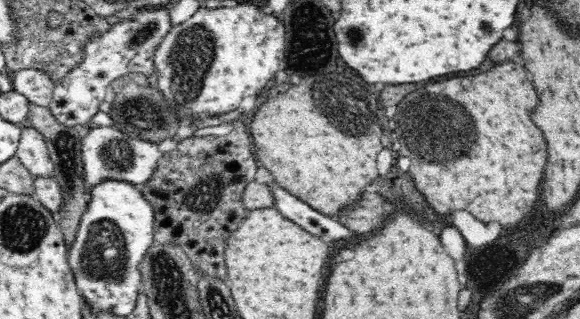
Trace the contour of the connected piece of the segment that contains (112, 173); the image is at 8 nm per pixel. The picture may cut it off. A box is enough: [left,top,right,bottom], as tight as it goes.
[82,126,163,199]

